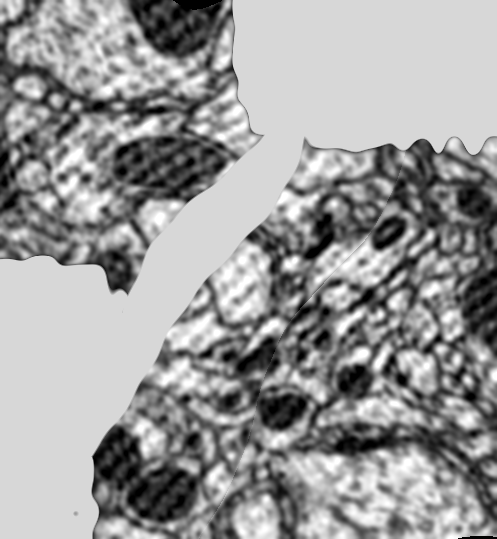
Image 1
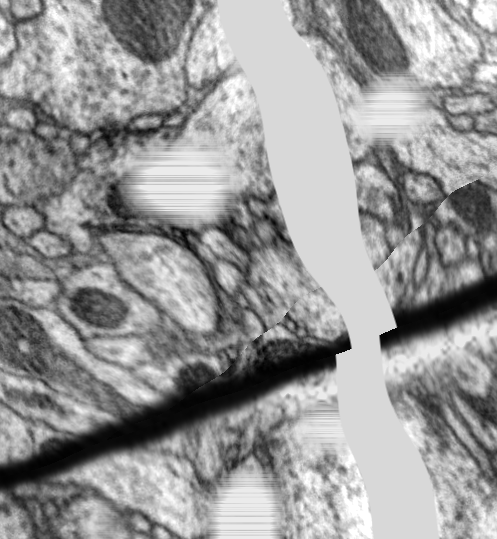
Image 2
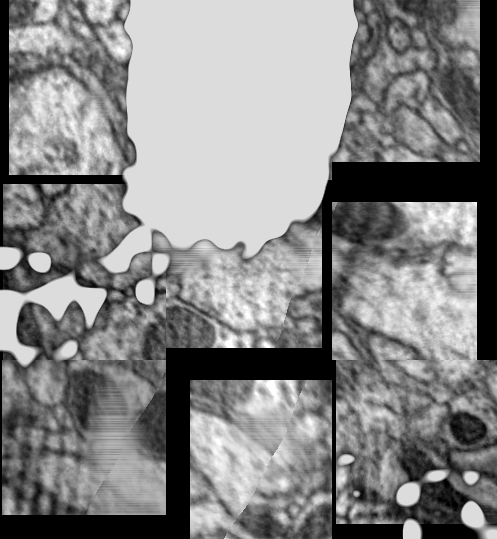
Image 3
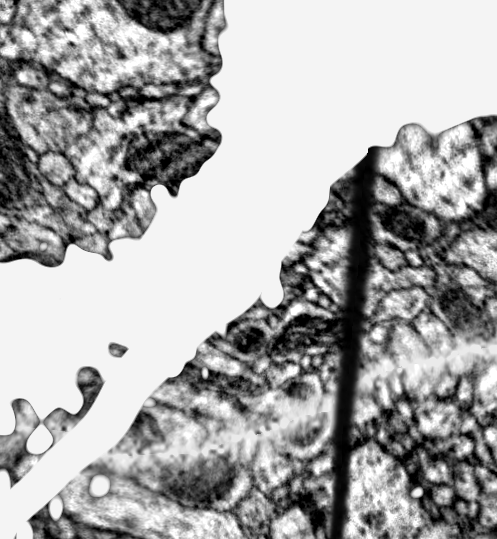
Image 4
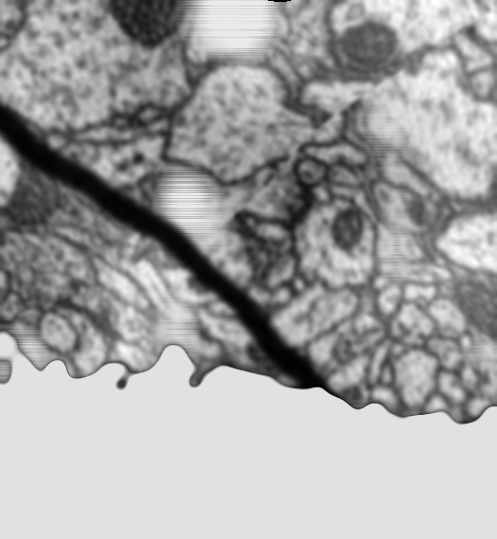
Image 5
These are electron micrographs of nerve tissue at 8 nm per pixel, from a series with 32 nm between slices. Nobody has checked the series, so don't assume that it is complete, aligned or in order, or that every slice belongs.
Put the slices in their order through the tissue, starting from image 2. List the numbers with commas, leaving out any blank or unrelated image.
2, 4, 3, 1, 5

